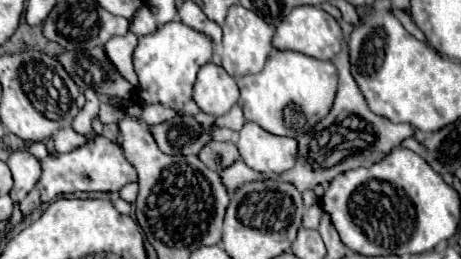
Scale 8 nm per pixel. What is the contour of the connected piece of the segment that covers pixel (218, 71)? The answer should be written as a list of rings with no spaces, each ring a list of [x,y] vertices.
[[[212,62],[198,70],[194,84],[194,102],[198,108],[210,116],[226,114],[238,102],[238,86],[234,78]]]

